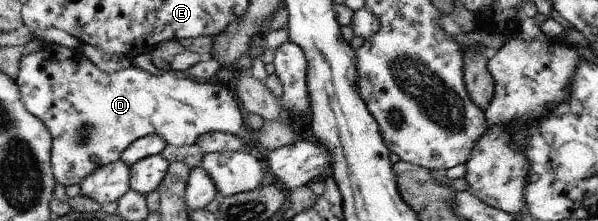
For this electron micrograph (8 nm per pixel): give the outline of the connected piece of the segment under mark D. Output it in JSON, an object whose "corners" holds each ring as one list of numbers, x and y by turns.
{"corners":[[50,43,20,59,16,79,25,107,42,123,46,123,46,127,50,127,50,135,54,135,53,174,57,183,63,186,80,184,101,166,120,160,130,145,147,135,160,135,169,145,188,146,209,133,232,133,253,152,262,154,254,132,247,125,242,127,242,111,234,95,222,85,194,81,192,77,184,77,184,74,171,69,162,75,152,75,134,66,116,73,106,73,84,55,81,48,74,50]]}

